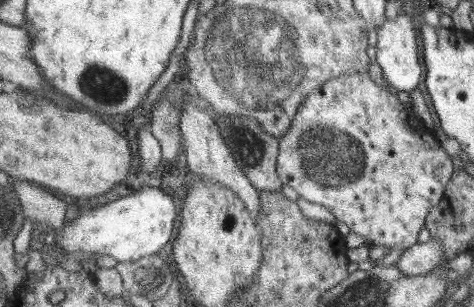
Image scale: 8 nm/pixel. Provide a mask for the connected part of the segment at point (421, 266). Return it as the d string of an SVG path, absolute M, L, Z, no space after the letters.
M429 239L423 243L413 243L400 254L397 267L403 275L415 276L440 266L443 261L443 243L439 239Z

